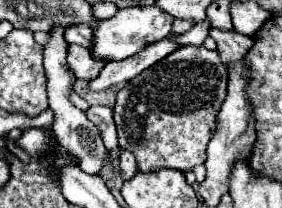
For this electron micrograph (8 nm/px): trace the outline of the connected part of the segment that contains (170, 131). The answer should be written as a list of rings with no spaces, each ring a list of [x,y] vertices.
[[[175,50],[155,66],[147,68],[143,74],[135,76],[117,92],[117,102],[113,108],[119,146],[129,150],[137,158],[141,172],[155,172],[161,168],[173,168],[179,172],[191,172],[197,164],[207,158],[207,142],[215,134],[215,118],[227,96],[227,68],[221,64],[219,54],[195,54],[195,50]]]

